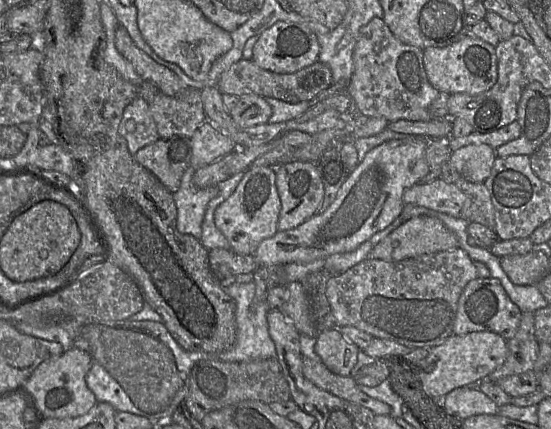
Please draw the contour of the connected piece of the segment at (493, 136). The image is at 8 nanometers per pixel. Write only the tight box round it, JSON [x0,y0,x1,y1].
[449,120,520,151]

